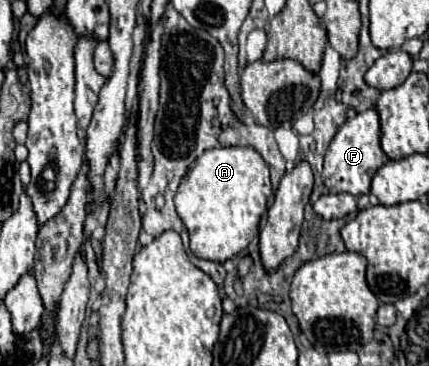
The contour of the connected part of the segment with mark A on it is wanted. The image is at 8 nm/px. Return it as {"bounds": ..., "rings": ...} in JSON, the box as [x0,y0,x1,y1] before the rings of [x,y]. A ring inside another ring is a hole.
{"bounds":[174,146,270,262],"rings":[[[226,146],[204,152],[182,178],[174,198],[178,216],[190,234],[192,254],[212,262],[234,258],[258,234],[258,224],[270,196],[268,166],[254,148]]]}

